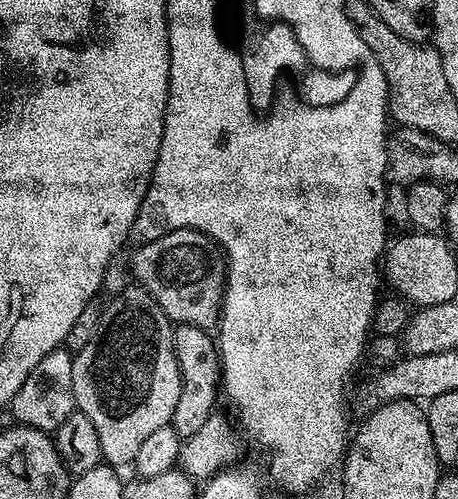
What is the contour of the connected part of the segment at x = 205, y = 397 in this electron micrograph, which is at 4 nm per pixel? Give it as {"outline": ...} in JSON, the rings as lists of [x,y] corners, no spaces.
{"outline":[[[181,324],[175,328],[175,353],[181,370],[181,398],[177,398],[177,410],[173,410],[170,425],[177,430],[180,438],[197,434],[211,416],[216,415],[215,399],[221,396],[221,373],[219,370],[219,346],[216,337],[208,329]]]}

